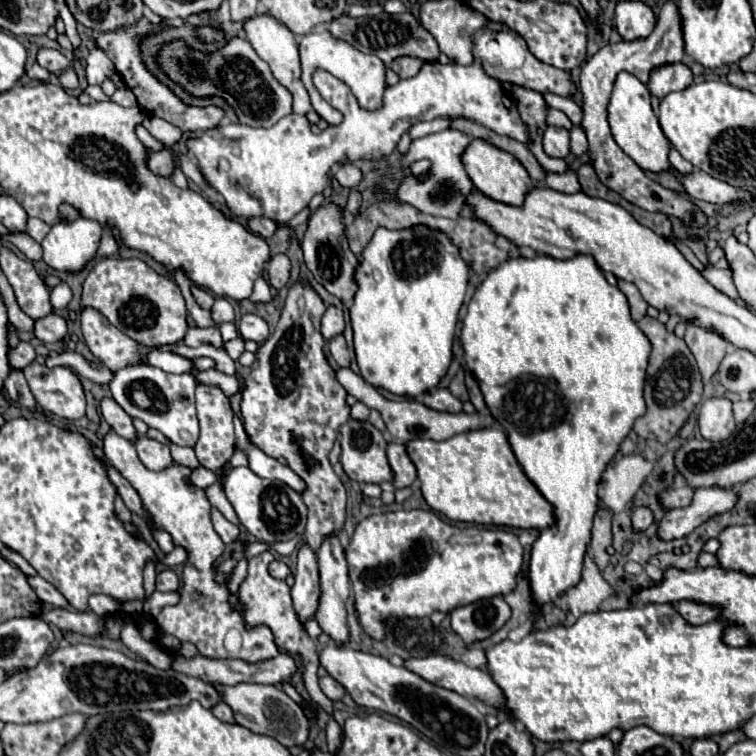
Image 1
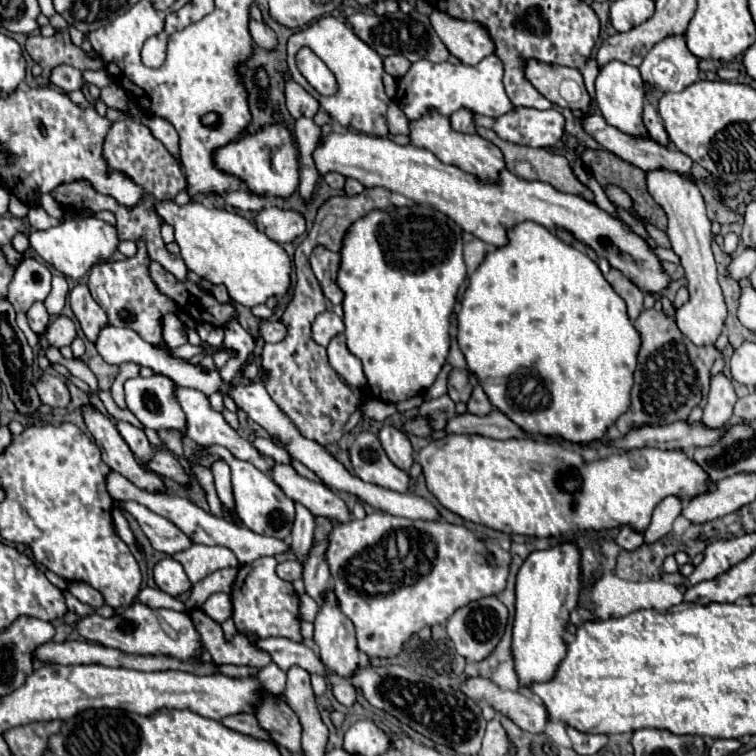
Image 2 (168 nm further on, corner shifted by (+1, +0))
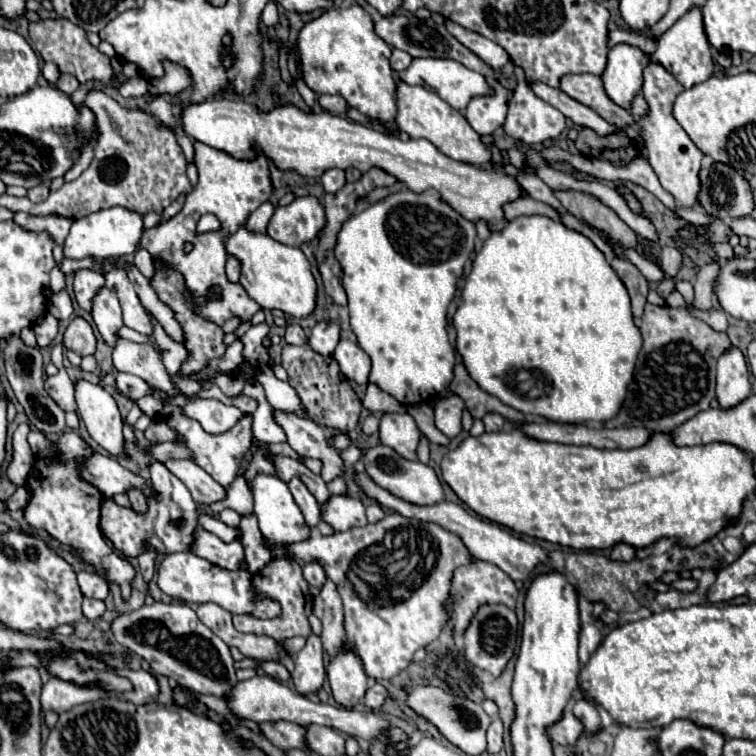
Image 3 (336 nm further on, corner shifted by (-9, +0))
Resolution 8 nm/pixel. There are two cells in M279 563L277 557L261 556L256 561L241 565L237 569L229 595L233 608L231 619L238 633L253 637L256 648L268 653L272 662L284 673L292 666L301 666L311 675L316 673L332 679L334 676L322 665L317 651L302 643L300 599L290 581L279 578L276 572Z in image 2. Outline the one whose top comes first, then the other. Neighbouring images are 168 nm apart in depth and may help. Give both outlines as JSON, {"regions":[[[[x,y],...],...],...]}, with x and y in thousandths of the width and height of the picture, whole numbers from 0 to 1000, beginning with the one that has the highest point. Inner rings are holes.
{"regions":[[[[345,735],[339,742],[319,747],[313,753],[303,787],[308,804],[306,819],[315,837],[331,840],[335,844],[381,844],[381,847],[399,851],[397,792],[384,769],[369,765],[365,757],[369,745],[370,741],[366,737]]],[[[337,843],[335,851],[339,857],[354,864],[360,876],[376,890],[380,890],[386,881],[398,881],[401,886],[411,893],[418,890],[438,898],[442,897],[438,889],[426,880],[419,861],[403,854],[401,851],[372,843]]]]}

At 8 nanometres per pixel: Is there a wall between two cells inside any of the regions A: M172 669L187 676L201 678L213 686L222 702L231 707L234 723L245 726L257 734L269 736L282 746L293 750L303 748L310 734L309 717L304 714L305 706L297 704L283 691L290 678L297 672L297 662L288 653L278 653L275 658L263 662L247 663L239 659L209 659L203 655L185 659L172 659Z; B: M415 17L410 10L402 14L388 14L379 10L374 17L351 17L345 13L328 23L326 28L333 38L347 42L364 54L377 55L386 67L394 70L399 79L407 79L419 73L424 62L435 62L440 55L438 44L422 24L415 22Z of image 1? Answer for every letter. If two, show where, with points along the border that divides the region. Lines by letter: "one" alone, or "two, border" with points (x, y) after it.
A: two, border (208, 682), (233, 684), (241, 681), (251, 681), (275, 685), (282, 690)
B: two, border (424, 61), (418, 57), (402, 55), (397, 57), (390, 66)

